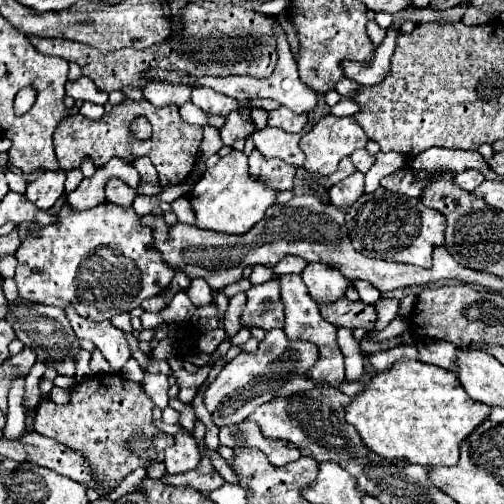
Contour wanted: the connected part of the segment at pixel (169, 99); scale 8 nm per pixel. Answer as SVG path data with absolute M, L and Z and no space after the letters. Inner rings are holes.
M158 82L154 86L146 86L146 90L142 90L144 98L148 102L152 102L154 106L162 108L162 106L182 106L190 100L190 86L176 86L176 84L168 84L168 82Z

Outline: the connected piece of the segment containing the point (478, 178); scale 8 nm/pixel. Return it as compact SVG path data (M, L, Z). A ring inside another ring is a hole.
M464 170L464 172L460 172L452 182L454 182L458 188L462 188L462 190L472 192L478 184L484 182L484 176L482 176L478 170Z

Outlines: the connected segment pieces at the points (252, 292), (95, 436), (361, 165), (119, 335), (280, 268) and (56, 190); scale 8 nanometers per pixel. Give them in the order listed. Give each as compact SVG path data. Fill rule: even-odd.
M278 280L264 282L260 286L252 286L246 292L246 308L242 314L242 326L258 326L264 330L284 328L284 306L280 300Z
M122 376L120 382L108 384L104 380L100 380L100 384L88 384L84 380L70 390L68 404L54 404L42 398L36 406L34 430L82 454L90 462L90 470L100 486L98 494L106 498L132 470L140 466L148 468L162 460L164 448L174 444L174 436L154 426L152 410L154 402L146 396L142 384L138 386ZM112 384L118 384L118 390L112 388Z
M362 148L362 150L356 150L356 152L350 156L350 160L352 160L352 164L356 166L356 170L360 170L360 172L368 172L368 170L372 168L372 164L374 164L374 156L370 156L364 148Z
M72 304L66 306L64 312L66 312L66 318L68 318L72 330L76 332L76 336L94 342L94 346L104 354L104 358L110 362L110 366L114 370L120 370L124 366L124 362L132 356L128 342L124 338L124 332L114 328L108 320L104 320L104 322L88 320L88 318L80 316Z
M282 258L282 262L278 262L272 270L280 276L280 274L300 274L306 268L306 262L302 258Z
M64 170L42 172L38 180L28 184L26 198L40 210L48 210L64 194L64 180L66 180Z

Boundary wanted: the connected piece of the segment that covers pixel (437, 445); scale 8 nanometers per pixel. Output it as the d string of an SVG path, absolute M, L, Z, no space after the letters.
M398 360L388 370L378 372L368 380L368 386L360 394L356 394L344 410L346 422L356 428L364 446L370 452L382 456L392 464L404 462L422 466L454 466L458 462L460 442L490 414L490 406L474 402L462 390L454 372L432 364L424 364L420 360Z

